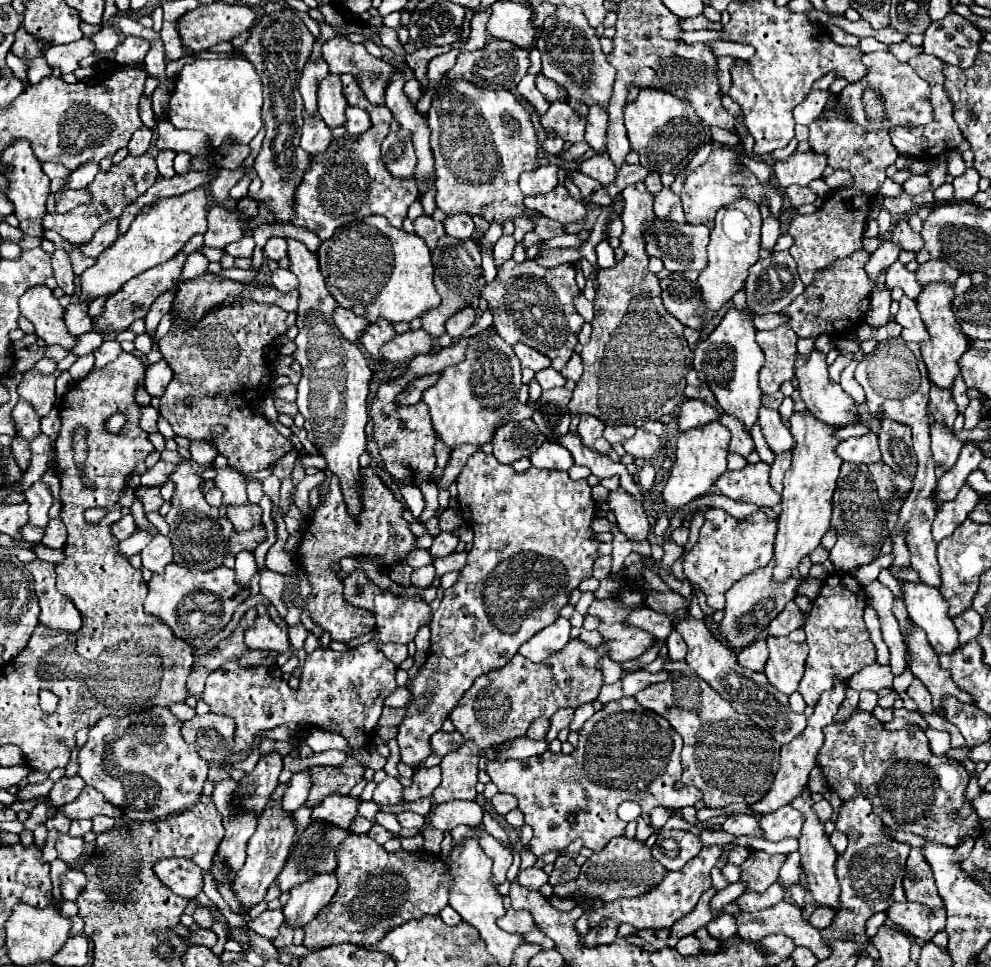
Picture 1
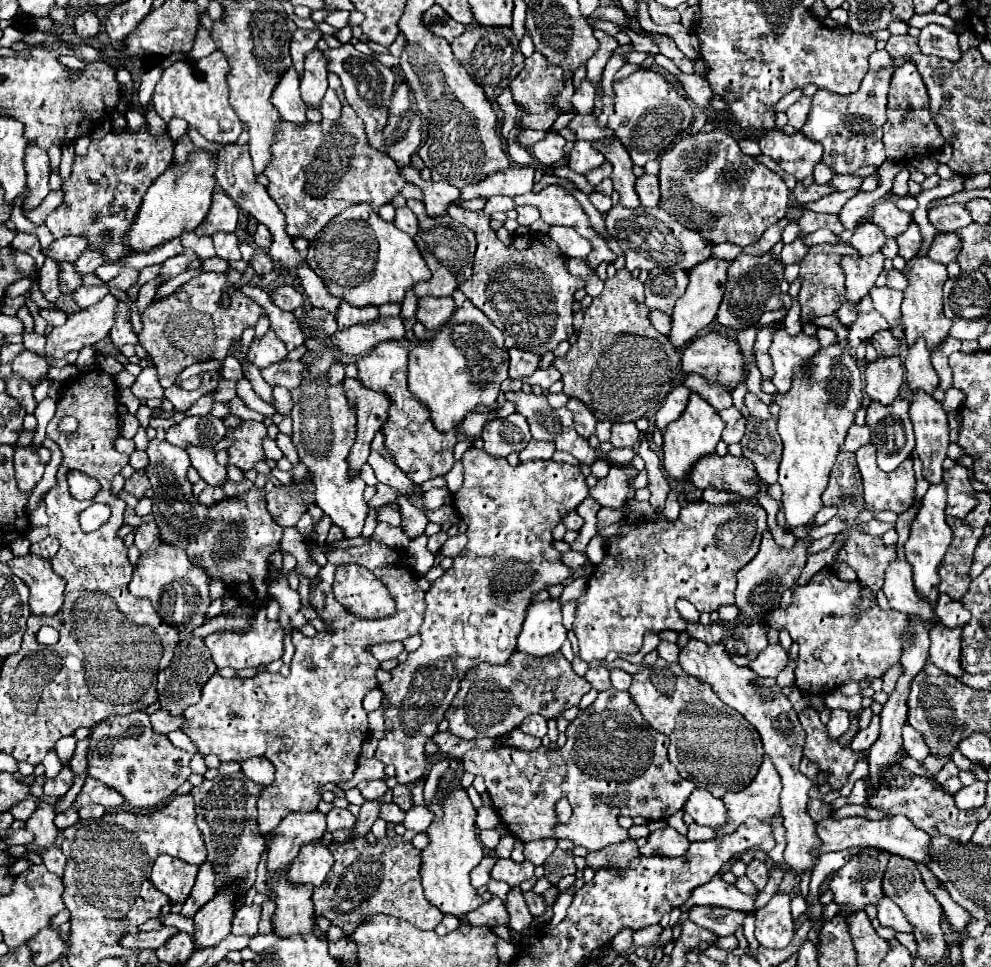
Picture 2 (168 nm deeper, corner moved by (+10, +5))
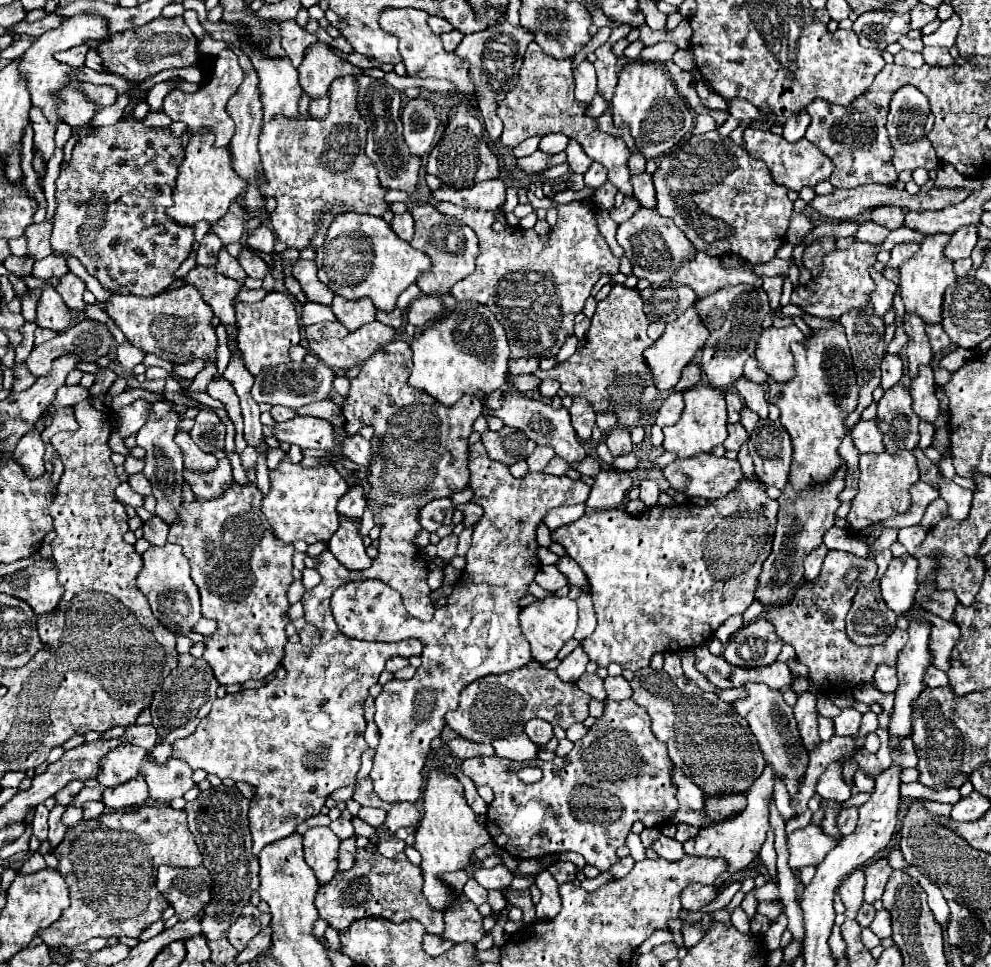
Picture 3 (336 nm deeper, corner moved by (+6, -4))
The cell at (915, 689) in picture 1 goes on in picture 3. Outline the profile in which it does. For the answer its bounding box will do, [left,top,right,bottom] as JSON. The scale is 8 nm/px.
[874,665,896,693]

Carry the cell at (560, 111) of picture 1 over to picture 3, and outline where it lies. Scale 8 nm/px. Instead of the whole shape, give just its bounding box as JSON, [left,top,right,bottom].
[598,111,618,135]

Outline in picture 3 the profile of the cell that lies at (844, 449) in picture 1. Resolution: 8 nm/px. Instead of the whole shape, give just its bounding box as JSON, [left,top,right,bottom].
[852,419,884,453]

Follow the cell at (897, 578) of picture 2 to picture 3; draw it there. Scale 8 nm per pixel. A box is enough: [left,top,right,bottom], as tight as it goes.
[880,555,918,615]

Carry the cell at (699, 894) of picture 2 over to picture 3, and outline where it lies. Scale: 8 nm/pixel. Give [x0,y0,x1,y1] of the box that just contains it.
[682,883,720,911]

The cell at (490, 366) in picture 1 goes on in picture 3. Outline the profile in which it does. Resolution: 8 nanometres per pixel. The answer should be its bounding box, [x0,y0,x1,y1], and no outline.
[408,301,510,407]

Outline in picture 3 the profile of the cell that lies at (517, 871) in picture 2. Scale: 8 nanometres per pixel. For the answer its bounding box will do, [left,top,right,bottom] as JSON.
[474,865,514,891]

